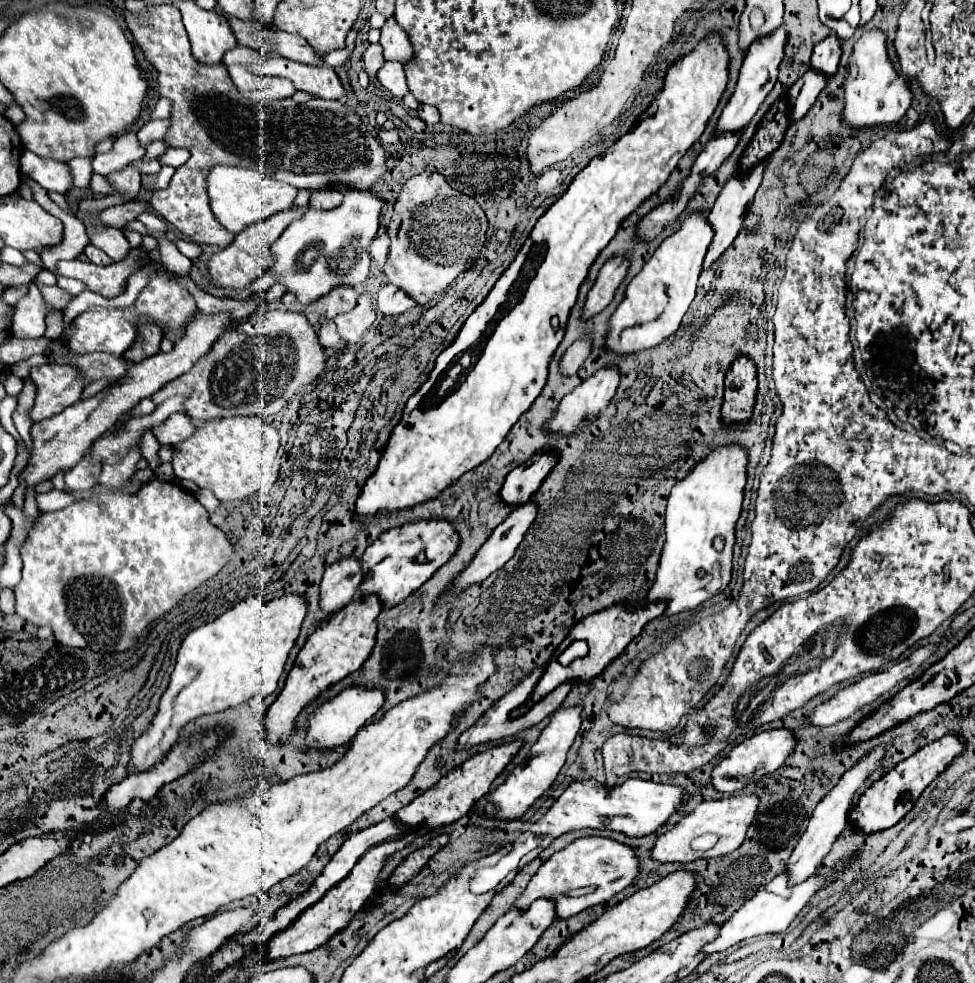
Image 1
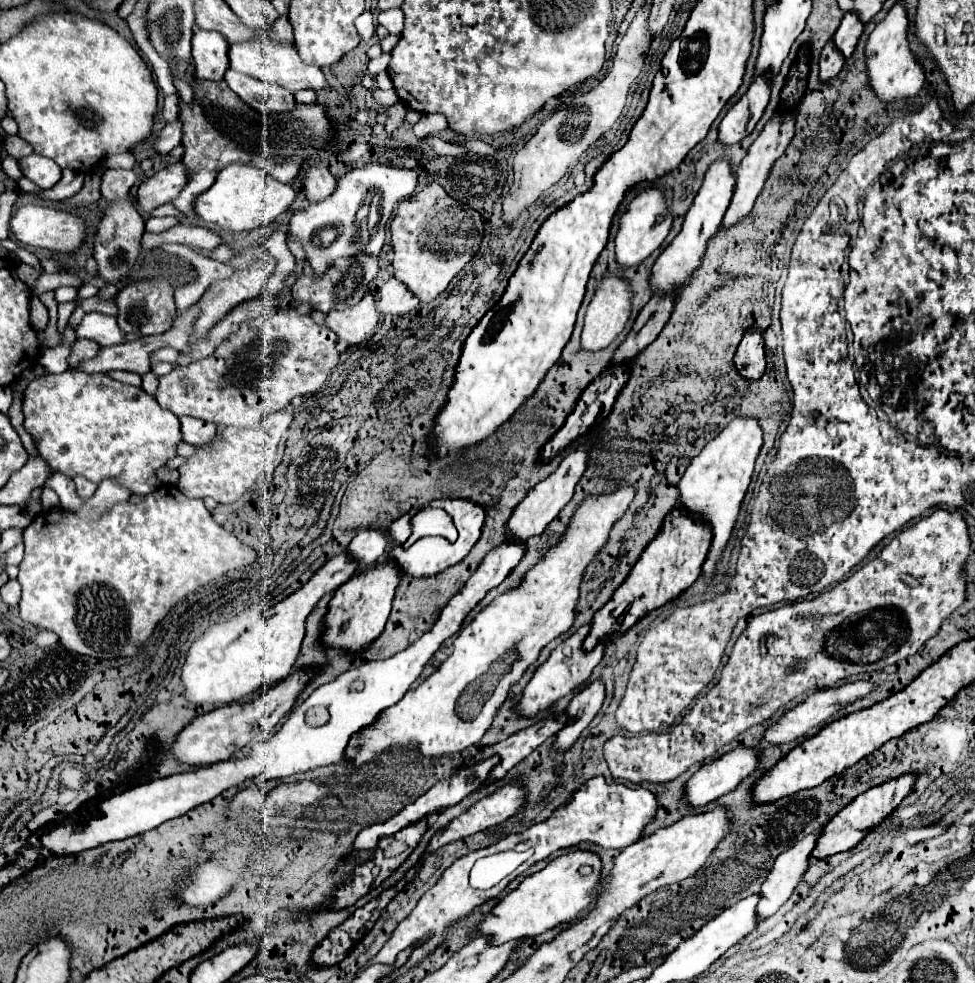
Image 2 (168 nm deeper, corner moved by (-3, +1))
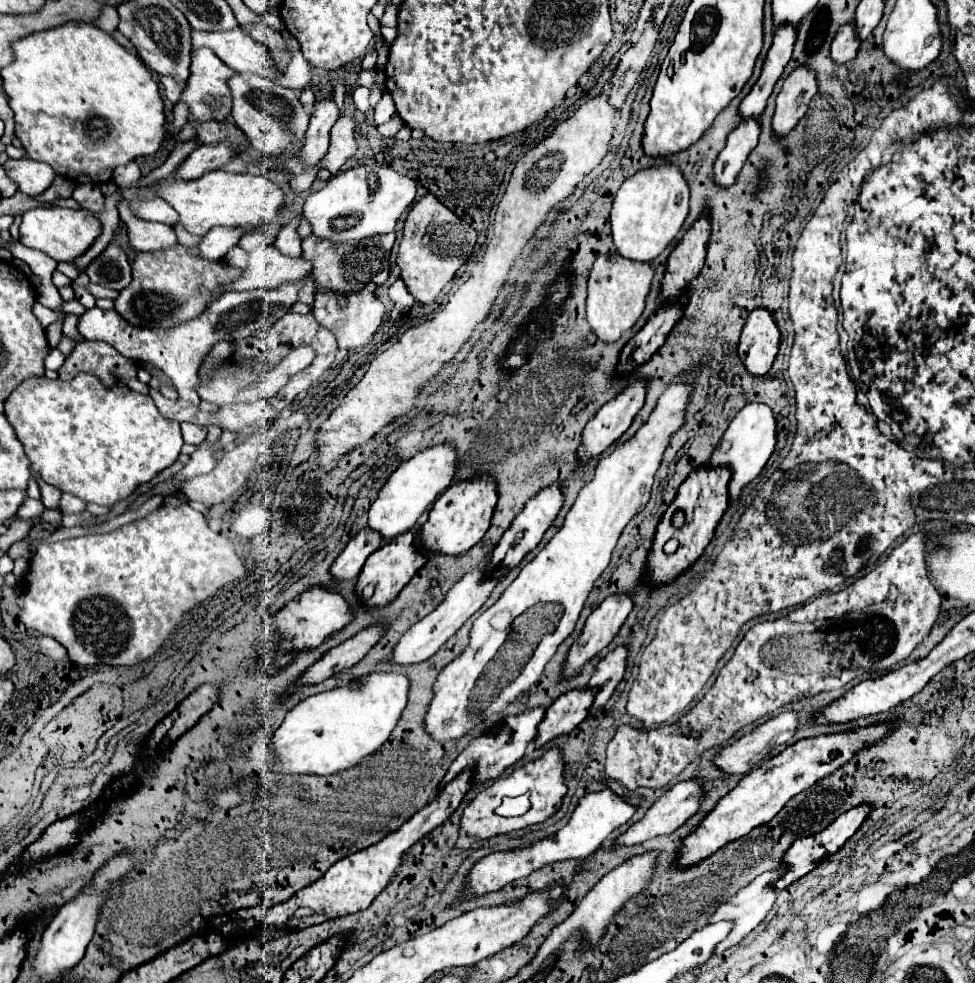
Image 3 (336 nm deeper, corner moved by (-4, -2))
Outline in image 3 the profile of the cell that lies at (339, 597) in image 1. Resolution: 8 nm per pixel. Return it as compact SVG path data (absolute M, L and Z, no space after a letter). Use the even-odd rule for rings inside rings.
M452 443L432 445L424 451L418 451L408 461L402 461L398 469L388 477L384 487L378 493L378 499L370 507L368 525L376 529L386 541L394 539L398 533L410 531L420 517L424 517L438 495L452 483L456 473L456 447Z

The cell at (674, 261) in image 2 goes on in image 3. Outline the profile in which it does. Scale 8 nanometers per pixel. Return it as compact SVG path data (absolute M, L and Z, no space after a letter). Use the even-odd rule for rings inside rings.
M744 119L740 125L728 135L728 143L718 155L714 165L714 181L720 187L730 187L742 169L748 153L756 147L760 135L760 121L758 119Z

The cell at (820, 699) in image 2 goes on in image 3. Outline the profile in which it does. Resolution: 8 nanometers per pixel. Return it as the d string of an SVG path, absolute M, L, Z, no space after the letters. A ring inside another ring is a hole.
M788 711L758 725L732 745L726 745L714 757L714 765L728 775L746 775L756 763L764 761L770 749L788 743L798 727L798 715Z

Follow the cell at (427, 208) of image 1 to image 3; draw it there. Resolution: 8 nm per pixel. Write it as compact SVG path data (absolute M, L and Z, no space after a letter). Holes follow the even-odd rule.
M434 195L422 197L408 213L396 263L402 269L402 281L420 303L432 303L442 287L454 277L458 267L470 257L476 243L476 231L444 207Z

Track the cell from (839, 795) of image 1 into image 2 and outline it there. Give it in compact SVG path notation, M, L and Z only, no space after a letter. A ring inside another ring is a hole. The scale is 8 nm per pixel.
M823 828L811 832L801 842L797 842L793 848L777 856L769 872L769 878L761 886L763 898L759 902L757 914L761 914L763 918L773 916L789 900L789 896L799 886L799 882L803 880L803 874L809 868L813 846L821 834L823 834Z

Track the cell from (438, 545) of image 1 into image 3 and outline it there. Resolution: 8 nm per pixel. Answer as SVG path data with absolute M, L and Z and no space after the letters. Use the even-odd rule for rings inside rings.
M490 475L472 477L466 481L452 483L432 505L428 521L420 529L420 545L430 553L458 555L474 547L490 527L490 519L498 501L496 479Z

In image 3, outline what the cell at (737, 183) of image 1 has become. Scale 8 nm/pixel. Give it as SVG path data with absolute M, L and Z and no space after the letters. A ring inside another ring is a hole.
M798 65L776 99L776 115L772 121L776 137L784 137L806 115L810 99L818 93L816 71L810 65Z

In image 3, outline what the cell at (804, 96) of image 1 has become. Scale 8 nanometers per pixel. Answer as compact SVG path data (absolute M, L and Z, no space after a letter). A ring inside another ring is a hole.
M848 21L846 25L842 25L832 41L832 59L836 63L848 63L850 59L856 57L858 53L858 47L860 47L860 37L856 33L856 27L854 27L854 21Z

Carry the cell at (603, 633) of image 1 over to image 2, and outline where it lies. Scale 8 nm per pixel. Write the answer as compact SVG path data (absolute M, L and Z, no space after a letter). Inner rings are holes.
M677 510L669 514L669 518L665 518L661 534L657 534L657 538L645 548L645 554L641 554L641 558L637 560L637 566L633 566L633 574L629 574L629 578L615 590L613 598L601 610L595 612L589 624L589 636L583 642L583 650L593 650L597 642L611 640L613 636L623 636L645 614L675 600L699 578L701 564L709 550L709 542L711 534L709 530L705 530L705 526L689 522L685 514L681 516Z

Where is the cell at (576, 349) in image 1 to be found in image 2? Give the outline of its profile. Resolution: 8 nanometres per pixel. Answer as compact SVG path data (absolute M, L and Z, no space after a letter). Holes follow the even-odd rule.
M607 276L597 286L597 292L585 314L585 326L581 334L583 350L599 352L615 340L629 318L631 296L631 288L615 276ZM593 336L601 336L601 340Z

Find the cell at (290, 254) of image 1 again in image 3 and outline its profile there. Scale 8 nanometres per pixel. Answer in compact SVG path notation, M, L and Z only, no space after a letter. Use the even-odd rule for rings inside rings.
M360 165L354 169L346 169L340 171L338 175L334 175L324 189L312 193L304 205L304 219L312 223L314 227L314 235L324 237L324 239L332 239L332 241L350 241L350 239L362 239L362 237L370 237L370 235L378 235L378 233L390 233L396 223L400 221L400 217L404 215L404 211L408 209L408 205L414 201L416 197L416 183L410 177L398 175L394 169L386 167L386 165ZM356 215L354 221L358 221L352 227L334 227L334 221L340 217L352 217Z

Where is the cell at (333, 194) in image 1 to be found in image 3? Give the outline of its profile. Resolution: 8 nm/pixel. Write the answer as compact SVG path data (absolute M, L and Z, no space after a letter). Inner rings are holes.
M320 99L314 103L310 127L306 133L306 143L302 147L304 169L316 165L324 157L330 141L330 129L336 123L338 115L340 115L340 109L332 99Z

